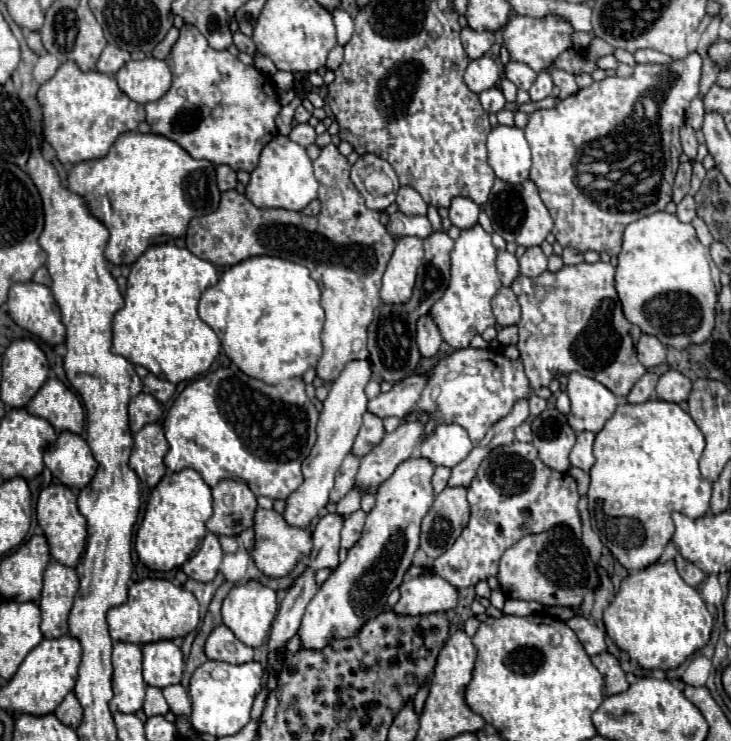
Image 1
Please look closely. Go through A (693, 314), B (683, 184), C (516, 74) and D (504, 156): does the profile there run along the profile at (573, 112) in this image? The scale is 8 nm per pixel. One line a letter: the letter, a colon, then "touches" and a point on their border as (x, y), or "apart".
A: touches (632, 222)
B: touches (673, 182)
C: apart
D: touches (530, 152)

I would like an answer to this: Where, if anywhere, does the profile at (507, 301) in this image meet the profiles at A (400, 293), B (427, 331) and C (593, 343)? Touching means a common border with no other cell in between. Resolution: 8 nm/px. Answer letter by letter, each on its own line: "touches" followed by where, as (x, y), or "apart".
A: apart
B: apart
C: touches (518, 303)

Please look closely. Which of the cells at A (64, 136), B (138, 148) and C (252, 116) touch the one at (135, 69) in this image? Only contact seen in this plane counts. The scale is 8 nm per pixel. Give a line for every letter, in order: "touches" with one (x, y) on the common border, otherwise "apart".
A: touches (125, 92)
B: apart
C: touches (169, 85)

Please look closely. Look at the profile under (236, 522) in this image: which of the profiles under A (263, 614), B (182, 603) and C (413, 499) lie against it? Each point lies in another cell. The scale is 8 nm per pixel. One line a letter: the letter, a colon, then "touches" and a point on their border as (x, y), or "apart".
A: apart
B: apart
C: apart

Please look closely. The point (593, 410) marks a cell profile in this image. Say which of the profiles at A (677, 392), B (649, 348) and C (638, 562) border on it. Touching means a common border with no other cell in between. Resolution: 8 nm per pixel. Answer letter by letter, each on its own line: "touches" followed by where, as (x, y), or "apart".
A: apart
B: apart
C: touches (609, 419)

